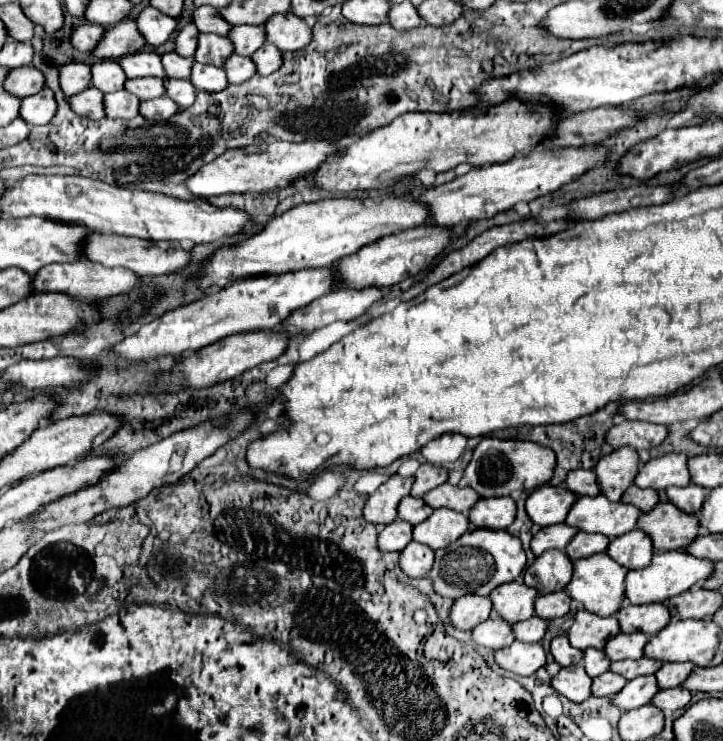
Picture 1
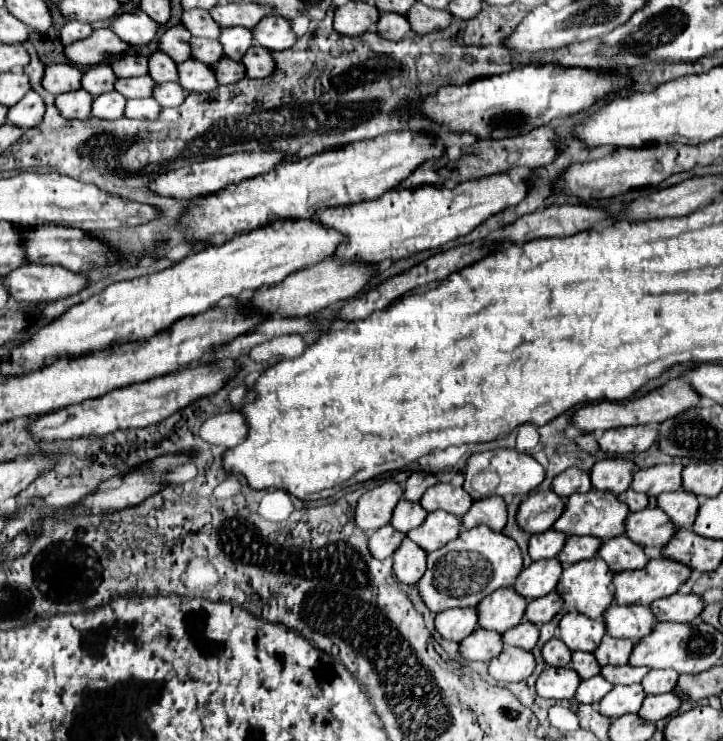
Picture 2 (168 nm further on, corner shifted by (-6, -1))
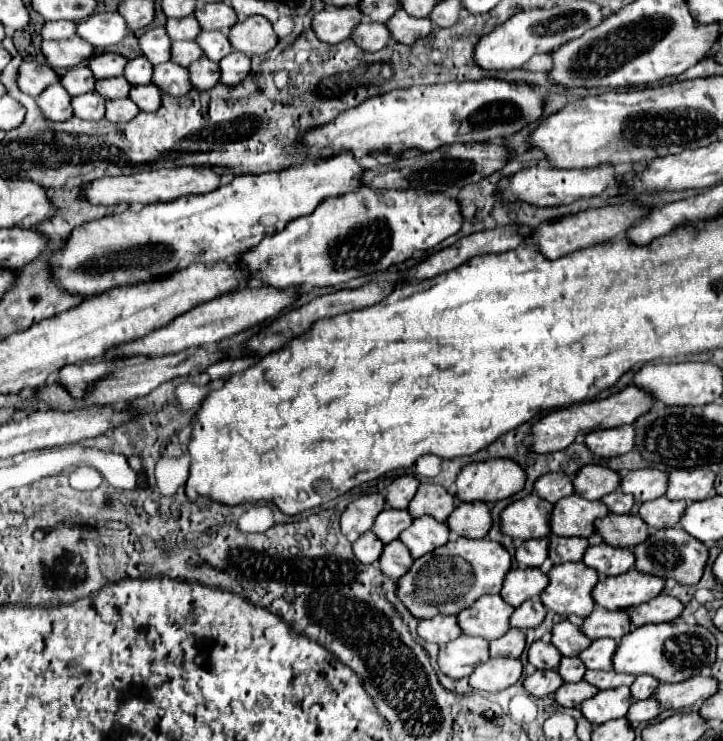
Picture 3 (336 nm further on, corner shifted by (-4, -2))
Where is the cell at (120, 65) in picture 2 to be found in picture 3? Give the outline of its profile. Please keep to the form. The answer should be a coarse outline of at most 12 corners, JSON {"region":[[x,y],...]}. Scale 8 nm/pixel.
{"region":[[100,52],[90,62],[96,78],[122,76],[128,60]]}

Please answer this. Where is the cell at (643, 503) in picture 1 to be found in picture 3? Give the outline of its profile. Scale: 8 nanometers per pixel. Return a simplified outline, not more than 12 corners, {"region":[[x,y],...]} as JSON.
{"region":[[616,490],[602,502],[614,514],[630,514],[634,496]]}

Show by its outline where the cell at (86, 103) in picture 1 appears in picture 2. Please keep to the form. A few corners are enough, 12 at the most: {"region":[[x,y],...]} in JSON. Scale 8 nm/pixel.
{"region":[[88,91],[56,95],[54,105],[64,119],[90,117]]}

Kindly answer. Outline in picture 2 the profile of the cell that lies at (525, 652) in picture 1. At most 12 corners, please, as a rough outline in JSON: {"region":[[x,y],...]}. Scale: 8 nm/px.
{"region":[[518,647],[488,663],[500,683],[524,681],[536,667],[534,655]]}

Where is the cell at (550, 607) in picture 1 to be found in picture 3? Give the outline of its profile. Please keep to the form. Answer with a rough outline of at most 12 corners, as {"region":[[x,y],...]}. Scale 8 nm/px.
{"region":[[532,598],[514,610],[510,626],[528,630],[546,618],[542,600]]}

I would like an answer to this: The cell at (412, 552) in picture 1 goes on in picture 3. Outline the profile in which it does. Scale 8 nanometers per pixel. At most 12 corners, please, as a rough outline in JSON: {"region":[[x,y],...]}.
{"region":[[402,540],[384,546],[380,570],[400,580],[414,564]]}

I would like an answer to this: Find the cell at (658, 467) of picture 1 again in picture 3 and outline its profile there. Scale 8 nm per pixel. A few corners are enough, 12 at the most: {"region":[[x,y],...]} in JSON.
{"region":[[656,468],[632,470],[620,490],[638,502],[666,494],[668,474]]}

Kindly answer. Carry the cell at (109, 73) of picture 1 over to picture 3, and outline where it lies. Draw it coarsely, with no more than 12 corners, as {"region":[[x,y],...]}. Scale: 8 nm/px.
{"region":[[88,66],[62,74],[62,86],[80,96],[94,92],[96,78]]}

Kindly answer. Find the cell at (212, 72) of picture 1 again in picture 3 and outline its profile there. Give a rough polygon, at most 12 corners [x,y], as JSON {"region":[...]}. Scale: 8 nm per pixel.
{"region":[[174,62],[154,68],[154,84],[172,96],[194,86],[190,72]]}

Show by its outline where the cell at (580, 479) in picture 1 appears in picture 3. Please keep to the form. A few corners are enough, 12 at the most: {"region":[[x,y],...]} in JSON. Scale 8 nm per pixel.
{"region":[[564,472],[536,480],[534,492],[550,504],[574,494]]}

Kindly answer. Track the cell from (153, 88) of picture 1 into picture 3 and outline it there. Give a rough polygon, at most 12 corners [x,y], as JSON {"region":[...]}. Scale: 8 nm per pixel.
{"region":[[124,76],[98,80],[96,92],[128,98],[132,84]]}

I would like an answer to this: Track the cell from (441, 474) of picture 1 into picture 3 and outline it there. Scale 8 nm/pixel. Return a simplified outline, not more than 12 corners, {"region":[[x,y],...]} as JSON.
{"region":[[400,476],[388,486],[388,504],[408,508],[420,482]]}

